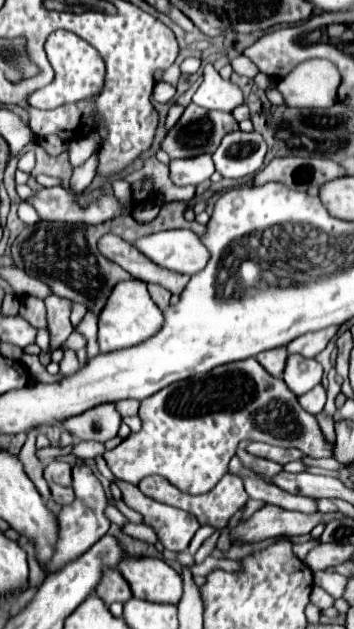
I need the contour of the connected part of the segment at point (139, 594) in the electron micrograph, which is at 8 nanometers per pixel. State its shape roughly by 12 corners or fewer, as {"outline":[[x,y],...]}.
{"outline":[[162,559],[120,563],[136,599],[178,605],[182,577]]}

